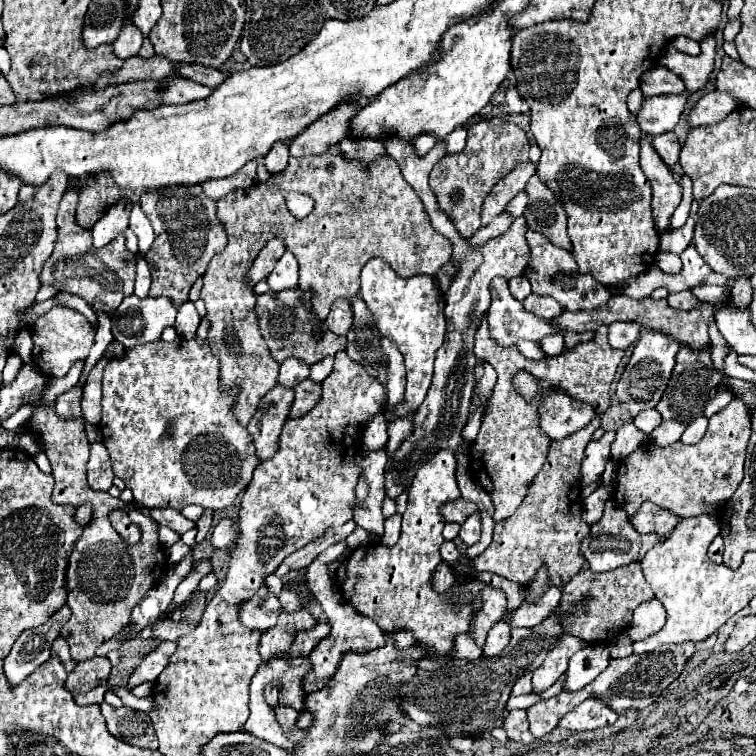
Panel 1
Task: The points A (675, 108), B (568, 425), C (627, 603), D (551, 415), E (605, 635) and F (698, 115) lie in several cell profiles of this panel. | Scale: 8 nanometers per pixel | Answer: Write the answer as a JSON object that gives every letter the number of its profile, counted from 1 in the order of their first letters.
{"A":1,"B":2,"C":3,"D":2,"E":3,"F":4}

